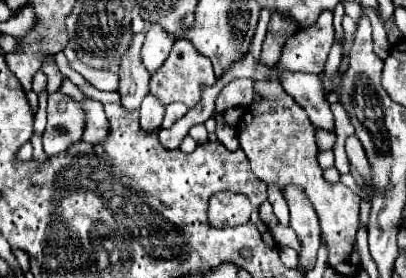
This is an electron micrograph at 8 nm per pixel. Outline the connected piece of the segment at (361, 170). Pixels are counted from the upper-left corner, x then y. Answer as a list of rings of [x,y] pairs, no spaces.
[[[348,137],[345,142],[345,150],[352,166],[363,177],[366,184],[371,185],[372,171],[361,141],[357,137]]]

